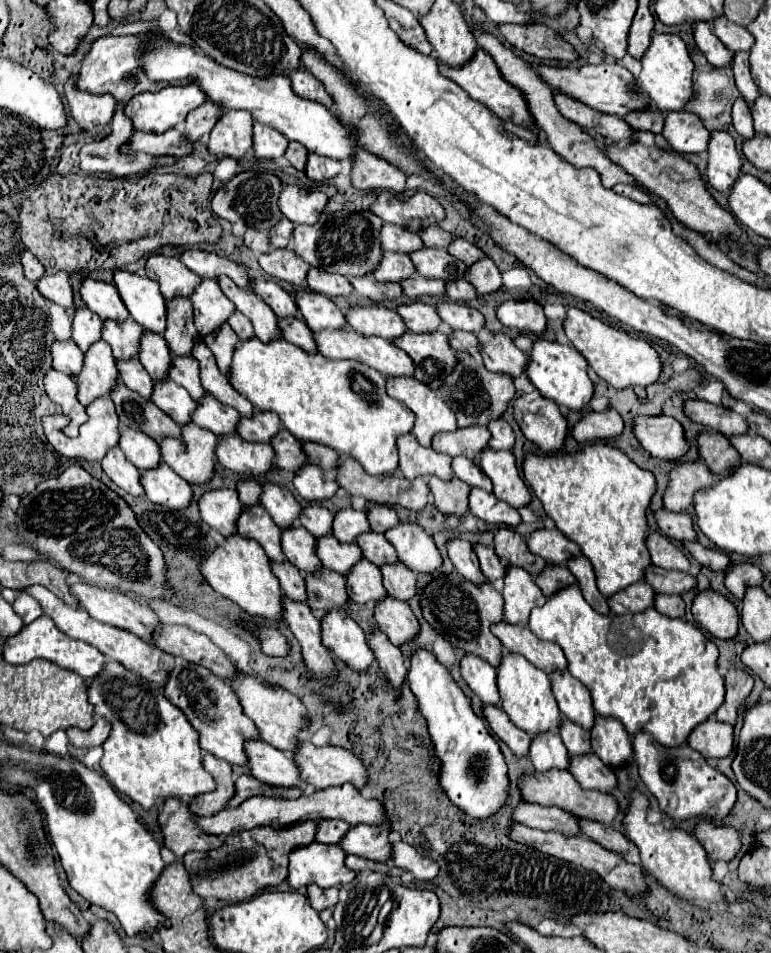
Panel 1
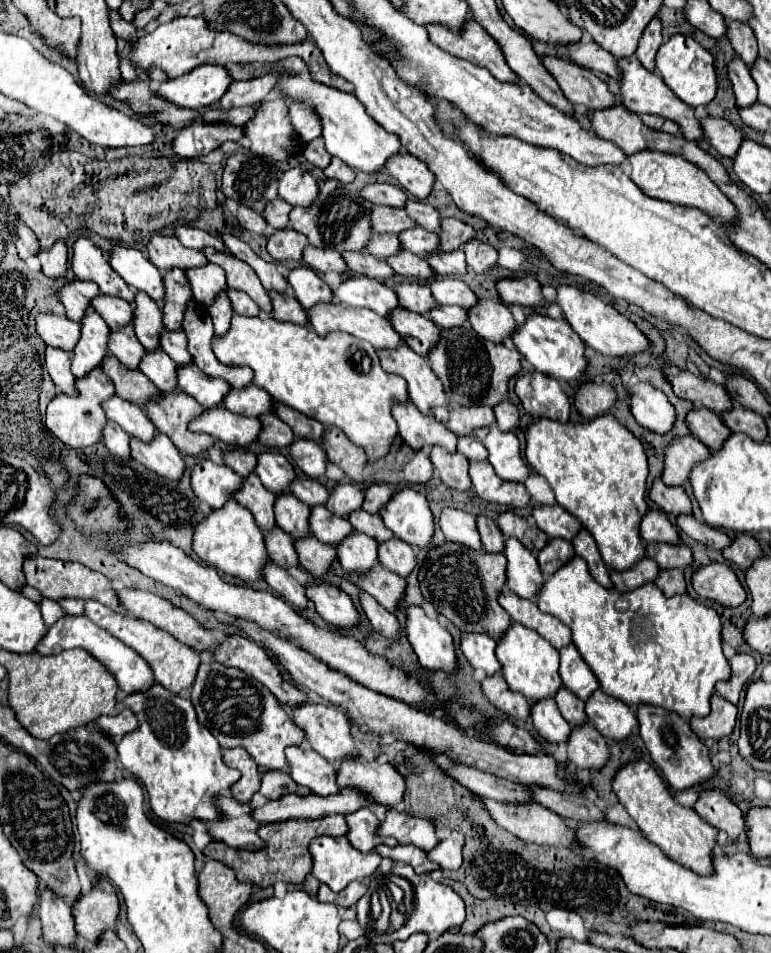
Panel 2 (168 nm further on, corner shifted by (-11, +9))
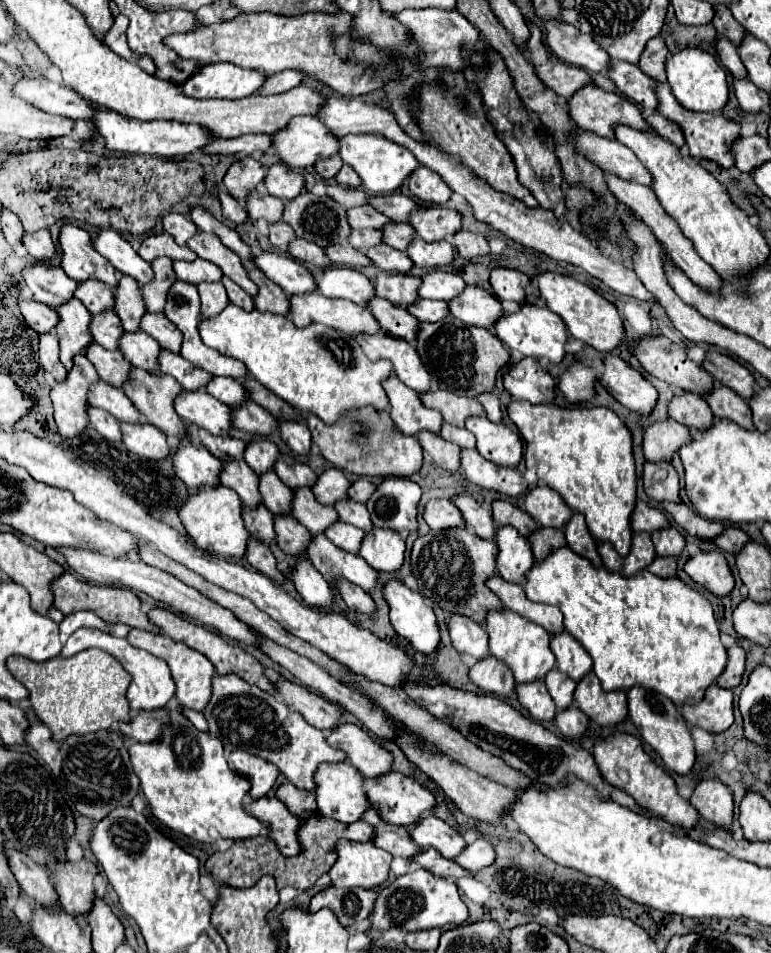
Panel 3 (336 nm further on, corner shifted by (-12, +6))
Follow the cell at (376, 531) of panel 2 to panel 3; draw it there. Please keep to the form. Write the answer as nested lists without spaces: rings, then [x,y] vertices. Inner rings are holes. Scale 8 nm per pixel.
[[[347,498],[347,500],[341,500],[341,502],[335,502],[335,510],[337,510],[341,522],[353,524],[353,526],[357,526],[361,530],[371,528],[369,510],[365,508],[365,504],[359,504],[359,502],[353,502],[353,500]]]

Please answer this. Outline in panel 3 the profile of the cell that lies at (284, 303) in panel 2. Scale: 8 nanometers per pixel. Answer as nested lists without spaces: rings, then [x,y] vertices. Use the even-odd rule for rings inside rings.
[[[257,268],[249,272],[249,278],[259,286],[259,292],[253,298],[257,310],[273,312],[273,314],[283,314],[283,316],[289,314],[289,296],[275,282],[265,278],[261,274],[261,270],[257,270]]]

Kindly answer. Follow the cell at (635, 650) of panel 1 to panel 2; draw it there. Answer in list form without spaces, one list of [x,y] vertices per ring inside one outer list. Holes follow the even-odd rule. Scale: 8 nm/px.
[[[576,557],[544,581],[536,605],[540,611],[558,617],[572,629],[574,645],[600,681],[600,689],[630,707],[654,705],[668,709],[686,721],[692,717],[706,717],[710,713],[710,697],[716,683],[728,681],[730,677],[730,665],[722,653],[722,623],[718,613],[686,593],[664,597],[654,583],[628,593],[618,593],[616,589],[608,591],[592,579],[584,559]]]

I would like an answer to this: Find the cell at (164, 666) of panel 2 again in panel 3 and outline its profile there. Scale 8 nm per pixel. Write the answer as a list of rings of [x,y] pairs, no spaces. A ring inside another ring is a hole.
[[[133,628],[129,638],[127,638],[133,646],[137,648],[143,648],[147,650],[149,654],[165,660],[167,664],[171,664],[171,674],[173,674],[173,680],[175,680],[175,686],[177,686],[177,692],[175,692],[175,698],[179,700],[179,704],[187,706],[187,708],[193,708],[197,712],[203,712],[209,698],[211,698],[211,680],[215,676],[215,668],[213,664],[197,650],[181,644],[181,642],[175,642],[171,640],[169,636],[165,634],[153,634],[153,632],[145,632],[145,630],[137,630]]]

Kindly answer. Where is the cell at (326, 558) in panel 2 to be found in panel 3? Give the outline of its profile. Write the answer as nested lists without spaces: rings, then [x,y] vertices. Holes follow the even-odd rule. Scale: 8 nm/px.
[[[291,514],[275,516],[275,534],[277,546],[291,556],[303,554],[311,536],[309,530],[305,530],[305,526],[301,526],[301,522],[297,522],[297,518],[293,518]]]

